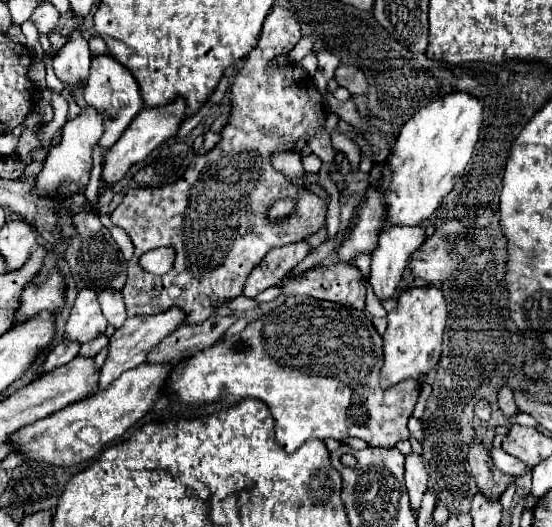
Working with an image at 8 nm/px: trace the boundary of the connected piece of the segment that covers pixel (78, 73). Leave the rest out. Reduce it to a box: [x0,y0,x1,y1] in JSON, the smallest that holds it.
[53,30,91,100]

